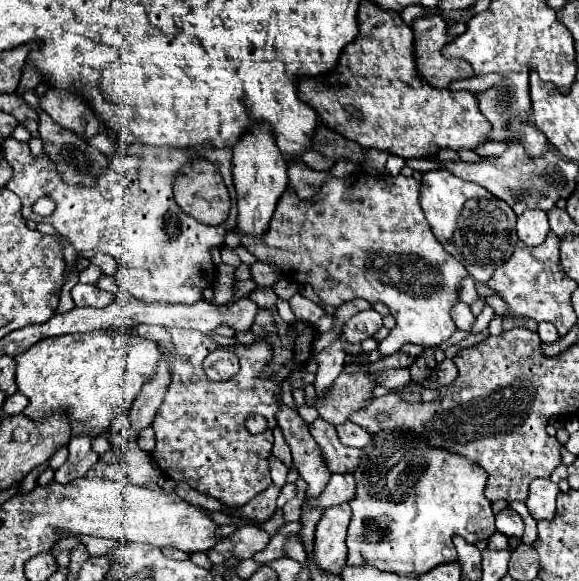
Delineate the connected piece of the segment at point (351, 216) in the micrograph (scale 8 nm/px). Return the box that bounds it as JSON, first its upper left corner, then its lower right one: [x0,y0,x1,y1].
[240,175,468,357]

